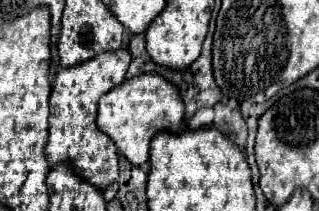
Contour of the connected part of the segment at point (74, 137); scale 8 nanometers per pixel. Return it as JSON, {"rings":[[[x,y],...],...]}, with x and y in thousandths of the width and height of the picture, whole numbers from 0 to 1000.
{"rings":[[[398,227],[367,246],[323,246],[260,303],[191,322],[166,379],[160,436],[160,607],[154,664],[141,692],[141,730],[154,749],[154,787],[179,796],[185,777],[216,777],[235,834],[292,872],[310,900],[329,900],[373,834],[367,796],[367,701],[354,664],[342,664],[298,588],[304,559],[304,483],[323,445],[392,379],[398,322],[411,294],[411,256]]]}

